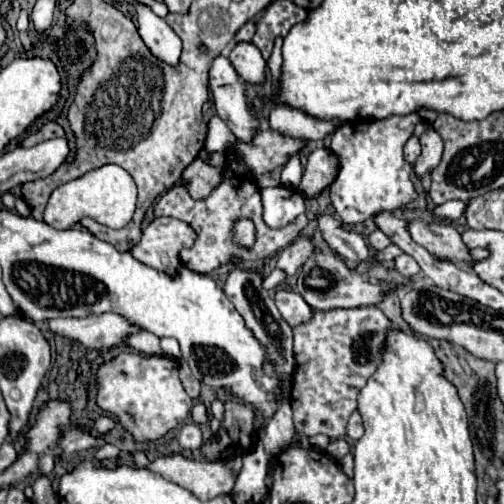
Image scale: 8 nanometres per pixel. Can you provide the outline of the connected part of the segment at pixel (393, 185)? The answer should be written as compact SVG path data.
M416 113L410 115L390 115L378 121L356 121L344 123L332 135L330 149L340 159L340 171L330 185L330 199L336 215L346 225L364 223L376 217L380 211L388 209L394 213L402 205L418 199L412 183L412 165L404 161L402 147L412 137L414 125L422 119Z

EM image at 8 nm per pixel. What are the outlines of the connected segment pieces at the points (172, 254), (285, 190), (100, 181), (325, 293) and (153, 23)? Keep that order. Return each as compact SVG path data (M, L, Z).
M156 217L144 231L142 239L132 247L132 257L158 271L176 273L180 265L180 249L192 247L196 239L194 229L172 217Z
M270 187L262 189L264 203L264 223L268 227L282 227L304 213L302 195L290 187Z
M104 165L96 171L86 173L80 179L60 185L50 195L48 207L44 211L44 221L54 229L70 229L82 217L92 217L106 227L120 229L132 219L134 207L136 207L136 183L130 177L130 173L118 165Z
M314 251L312 257L302 265L302 269L298 273L296 289L304 297L304 301L314 307L314 311L328 311L328 309L336 309L336 307L348 309L348 307L376 305L386 291L384 285L364 281L356 271L350 271L336 255L326 257L322 251Z
M136 3L136 9L138 9L138 19L140 19L140 37L146 43L146 47L162 63L176 67L182 55L180 37L168 27L164 19L156 17L146 5Z

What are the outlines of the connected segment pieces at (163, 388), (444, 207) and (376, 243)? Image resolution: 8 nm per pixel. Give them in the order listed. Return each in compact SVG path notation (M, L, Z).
M122 351L114 359L102 363L96 371L96 405L112 413L134 441L156 441L170 429L184 423L194 407L194 401L184 391L180 381L180 363L164 355L142 355Z
M456 199L456 201L448 201L448 203L438 205L438 207L434 209L434 213L436 213L438 217L444 217L444 219L458 219L458 217L464 215L464 207L466 207L466 205L468 205L468 201Z
M376 229L376 231L372 231L370 233L370 237L368 237L368 241L370 241L370 245L374 247L374 249L384 249L384 247L388 247L390 243L392 243L392 239L388 239L388 235L384 235L380 229Z

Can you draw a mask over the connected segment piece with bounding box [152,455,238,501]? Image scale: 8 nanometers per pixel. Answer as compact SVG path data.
M170 455L156 459L152 463L152 471L162 477L178 483L180 487L192 491L200 499L212 499L222 493L230 493L236 483L236 471L228 469L224 463L214 461L194 461L182 455Z

